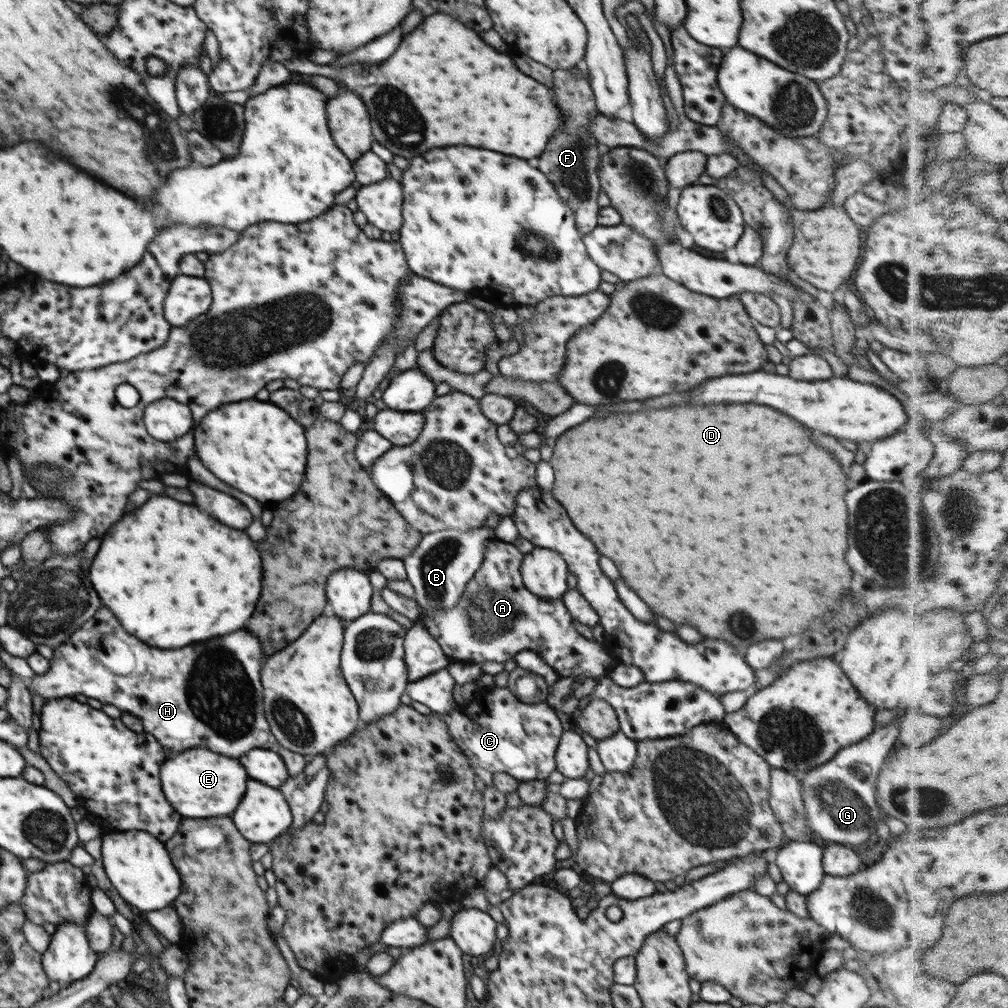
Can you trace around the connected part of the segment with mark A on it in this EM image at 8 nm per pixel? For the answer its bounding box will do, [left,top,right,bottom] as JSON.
[422,538,613,677]

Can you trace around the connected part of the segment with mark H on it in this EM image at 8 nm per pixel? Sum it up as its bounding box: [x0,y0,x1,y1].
[29,607,278,758]

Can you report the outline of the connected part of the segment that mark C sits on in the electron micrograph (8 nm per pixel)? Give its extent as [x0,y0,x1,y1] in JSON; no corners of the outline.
[439,686,564,782]

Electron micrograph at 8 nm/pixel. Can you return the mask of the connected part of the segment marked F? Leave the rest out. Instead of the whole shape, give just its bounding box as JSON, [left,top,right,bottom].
[538,62,609,235]

